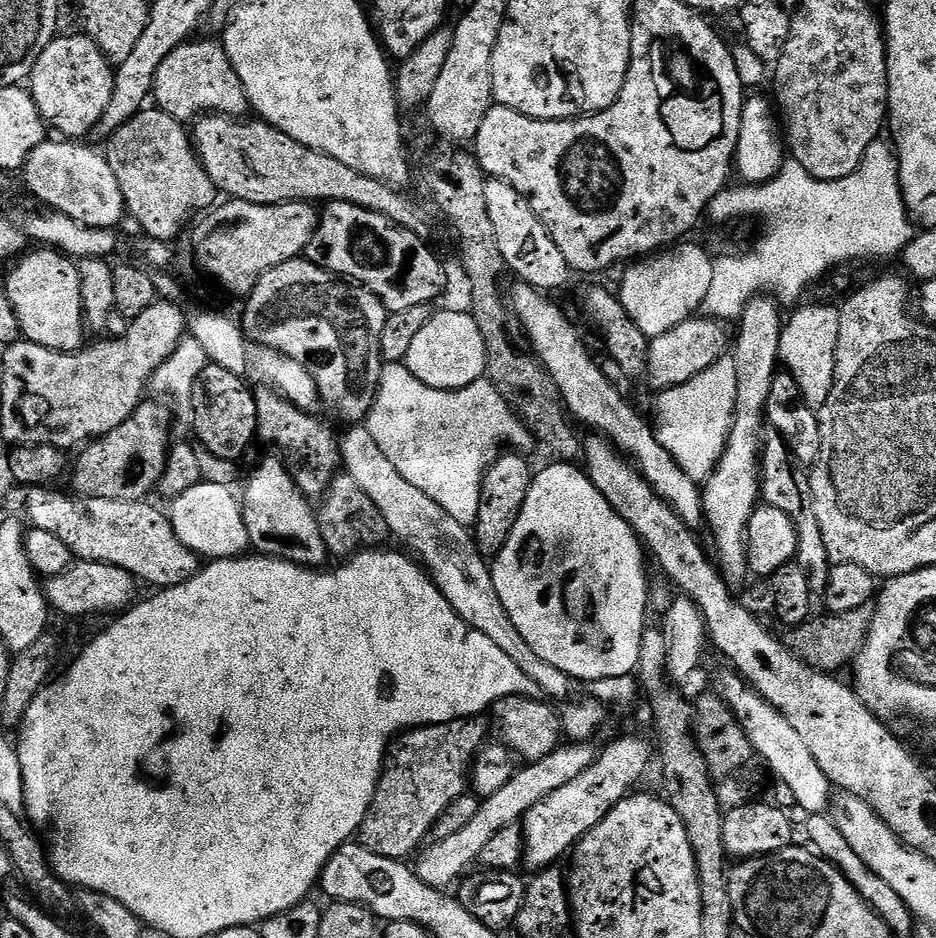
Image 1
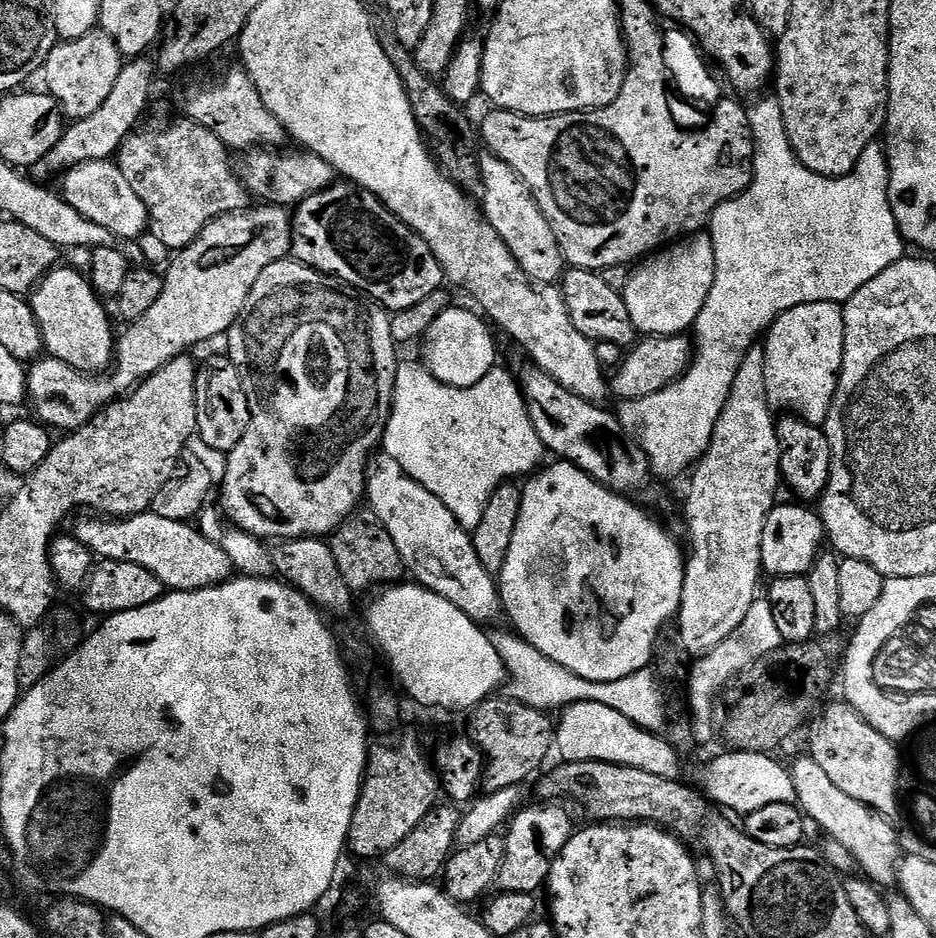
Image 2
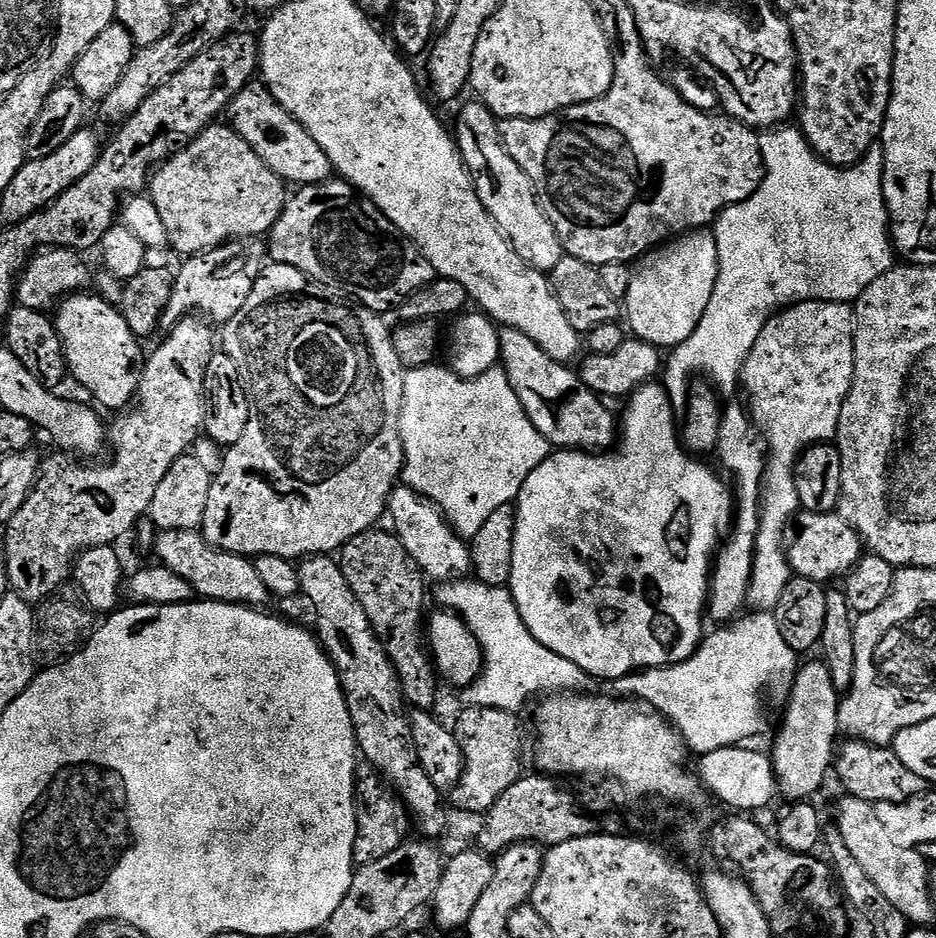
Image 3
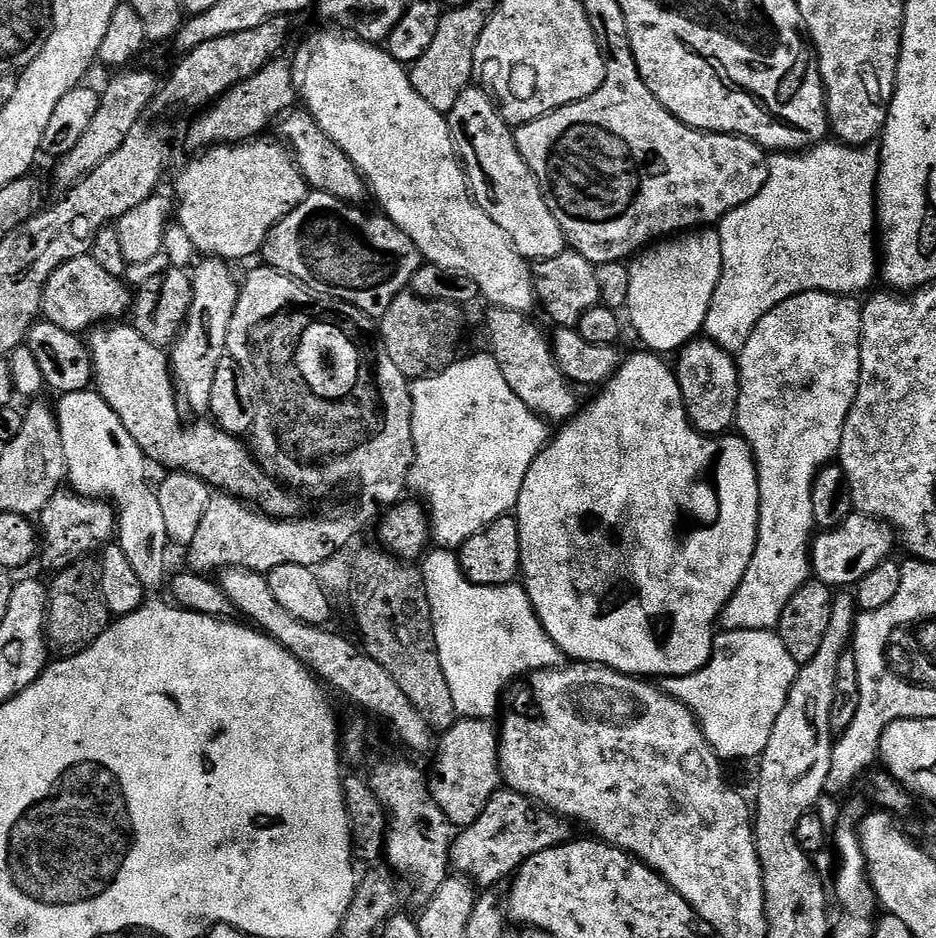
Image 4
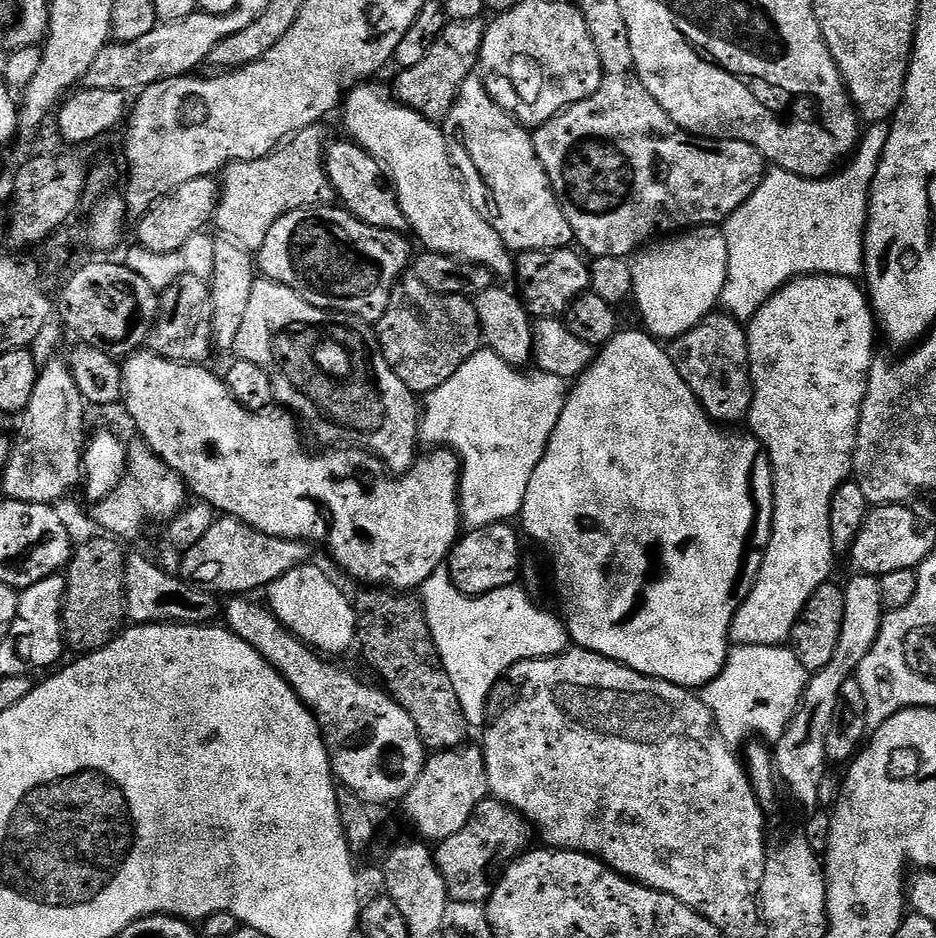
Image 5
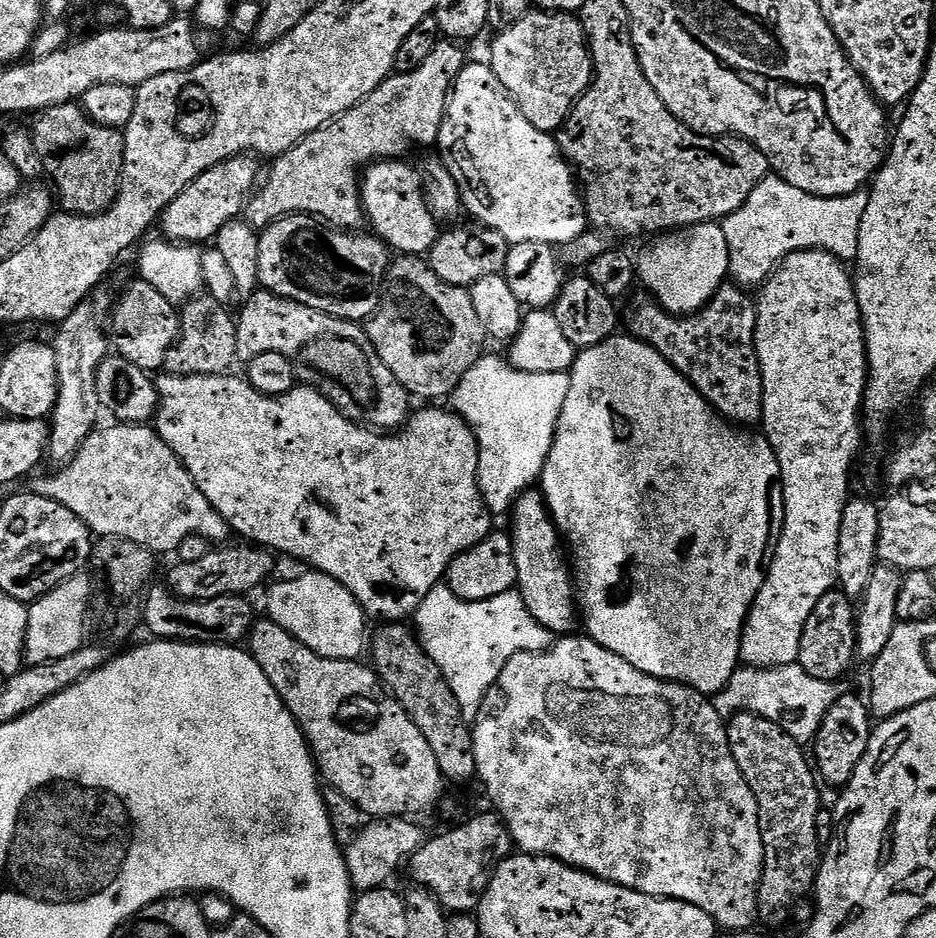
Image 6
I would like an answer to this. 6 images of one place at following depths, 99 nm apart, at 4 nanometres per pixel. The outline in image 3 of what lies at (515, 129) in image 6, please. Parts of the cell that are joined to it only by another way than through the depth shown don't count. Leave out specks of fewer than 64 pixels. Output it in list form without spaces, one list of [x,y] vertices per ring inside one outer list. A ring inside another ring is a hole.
[[[471,102],[456,116],[454,139],[464,159],[464,166],[472,174],[472,182],[482,206],[492,216],[514,251],[532,268],[551,274],[564,255],[564,244],[554,230],[550,218],[541,208],[536,189],[530,178],[510,158],[500,137],[498,117],[485,104]]]

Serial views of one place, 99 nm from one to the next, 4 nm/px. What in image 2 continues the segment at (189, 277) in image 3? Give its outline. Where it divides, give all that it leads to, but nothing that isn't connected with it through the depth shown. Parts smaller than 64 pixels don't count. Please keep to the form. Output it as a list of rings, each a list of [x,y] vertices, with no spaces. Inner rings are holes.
[[[274,204],[249,206],[241,212],[222,214],[214,218],[198,234],[190,246],[179,249],[169,259],[166,271],[163,273],[164,285],[162,294],[158,294],[158,302],[142,314],[142,318],[131,321],[124,333],[119,333],[114,344],[114,363],[111,369],[103,374],[79,372],[66,362],[41,358],[27,369],[28,385],[27,399],[32,402],[35,419],[49,429],[75,430],[90,423],[101,410],[109,404],[128,395],[143,380],[150,378],[166,362],[185,355],[195,344],[204,344],[215,336],[223,337],[231,328],[232,323],[239,318],[246,306],[246,298],[250,298],[250,290],[254,290],[254,282],[258,282],[258,274],[266,270],[274,262],[285,259],[292,250],[292,217],[293,213],[287,207]]]

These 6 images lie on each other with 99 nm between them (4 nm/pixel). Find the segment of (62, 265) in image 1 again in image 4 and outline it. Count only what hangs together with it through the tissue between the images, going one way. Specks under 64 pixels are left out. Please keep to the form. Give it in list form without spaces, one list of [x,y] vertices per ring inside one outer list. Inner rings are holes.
[[[125,324],[97,327],[87,337],[86,347],[92,357],[95,390],[118,414],[122,425],[126,426],[149,461],[156,463],[157,460],[168,470],[197,476],[221,493],[251,502],[266,516],[291,517],[296,502],[291,496],[293,493],[258,465],[249,445],[241,437],[231,436],[215,422],[204,421],[204,418],[197,419],[200,420],[197,424],[180,421],[180,412],[176,409],[178,392],[172,379],[169,353],[146,342],[135,326]]]

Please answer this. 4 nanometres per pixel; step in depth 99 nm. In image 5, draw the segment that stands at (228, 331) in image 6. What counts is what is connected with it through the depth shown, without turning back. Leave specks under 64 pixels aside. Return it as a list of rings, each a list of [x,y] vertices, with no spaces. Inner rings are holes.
[[[187,274],[159,293],[160,313],[152,325],[147,347],[154,354],[179,364],[204,364],[210,348],[212,327],[212,289],[209,281]]]

